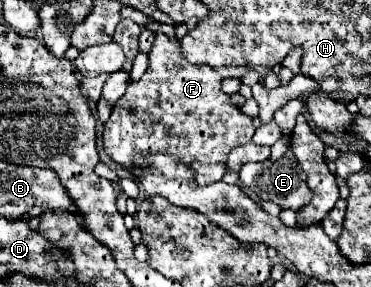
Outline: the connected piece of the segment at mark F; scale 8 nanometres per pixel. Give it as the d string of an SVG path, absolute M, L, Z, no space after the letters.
M158 31L158 39L154 41L148 57L150 57L150 63L146 73L142 75L140 81L132 81L128 85L124 97L118 99L118 103L110 113L110 119L104 123L102 139L104 139L106 155L118 165L122 165L124 169L132 169L136 155L166 153L182 161L190 171L194 171L194 183L198 187L220 181L226 169L226 155L234 147L244 145L252 139L254 135L252 119L244 115L240 107L236 107L230 101L230 95L226 95L220 89L222 75L218 75L218 71L214 71L210 65L188 63L176 39L168 39L164 37L164 33Z

